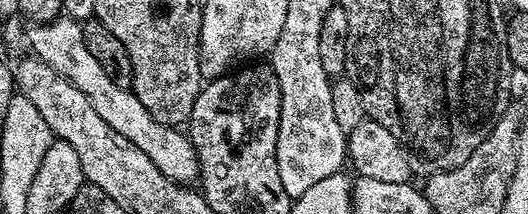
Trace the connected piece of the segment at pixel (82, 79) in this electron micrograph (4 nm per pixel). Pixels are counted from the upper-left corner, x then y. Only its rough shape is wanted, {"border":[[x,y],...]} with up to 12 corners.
{"border":[[72,18],[30,27],[32,55],[67,78],[168,180],[193,186],[188,135],[115,86]]}

